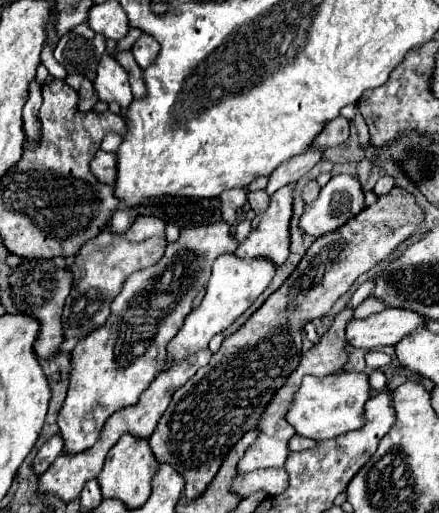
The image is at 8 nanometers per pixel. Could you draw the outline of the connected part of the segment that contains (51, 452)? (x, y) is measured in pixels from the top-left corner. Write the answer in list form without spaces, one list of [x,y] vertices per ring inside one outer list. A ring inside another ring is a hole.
[[[55,434],[55,436],[51,436],[43,446],[41,446],[41,450],[39,450],[39,454],[37,454],[37,458],[35,458],[35,472],[37,474],[43,474],[51,464],[53,464],[53,460],[59,456],[63,452],[63,440],[61,440],[61,434]]]

